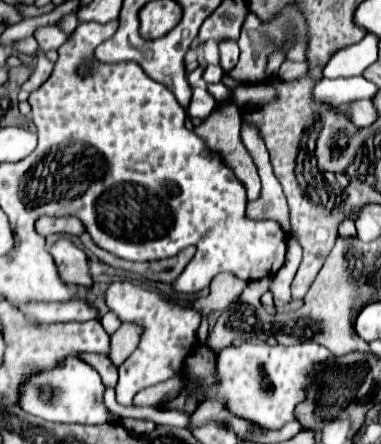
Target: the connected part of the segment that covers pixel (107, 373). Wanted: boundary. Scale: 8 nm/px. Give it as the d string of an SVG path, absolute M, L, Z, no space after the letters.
M89 352L79 354L79 358L83 362L89 362L91 368L95 368L99 372L99 376L101 376L101 380L103 380L103 384L107 388L115 388L117 386L117 368L113 366L110 358L103 356L103 354L89 354Z

